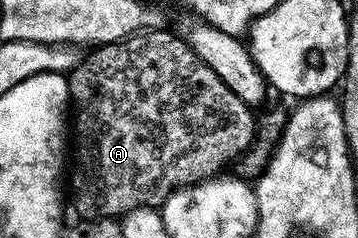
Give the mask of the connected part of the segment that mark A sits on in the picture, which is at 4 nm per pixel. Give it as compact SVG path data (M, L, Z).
M147 28L140 33L132 34L130 38L125 38L122 42L108 42L92 49L88 53L91 55L88 58L86 55L79 65L70 71L67 79L70 90L70 105L75 106L73 161L69 166L69 198L71 194L76 208L80 210L80 215L83 218L115 218L126 214L129 210L134 210L137 206L162 207L165 199L173 191L184 186L193 186L197 182L204 182L207 178L222 175L226 171L223 169L226 166L228 169L240 154L250 148L251 141L255 139L257 118L256 115L251 115L254 114L252 107L244 104L241 96L237 96L237 92L229 89L225 80L221 80L221 76L217 76L217 72L213 72L213 68L209 68L209 64L201 61L180 35L178 38L177 35L170 34L167 30L151 29L155 28Z

